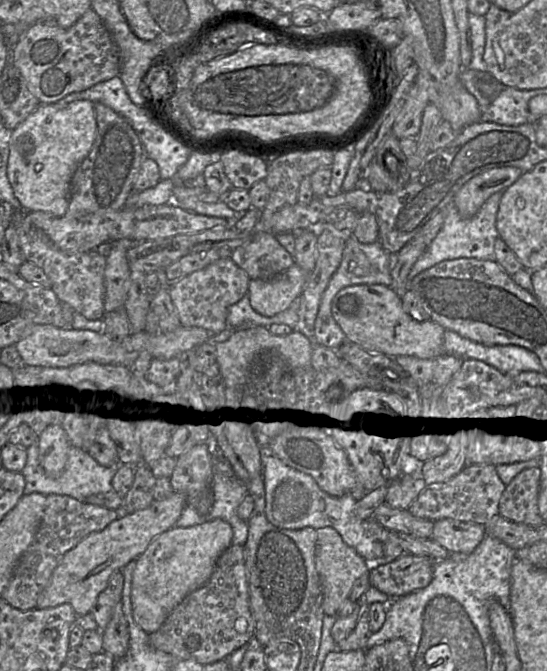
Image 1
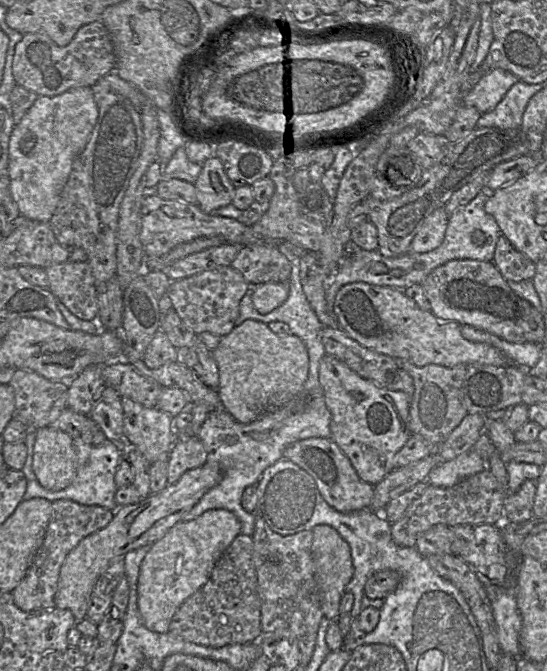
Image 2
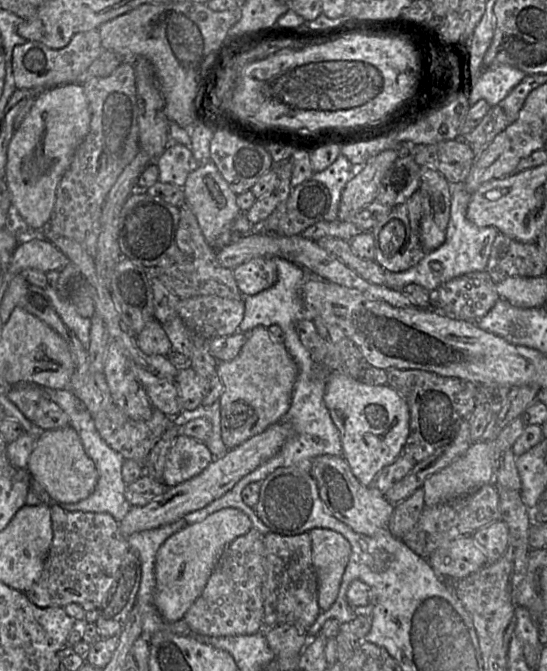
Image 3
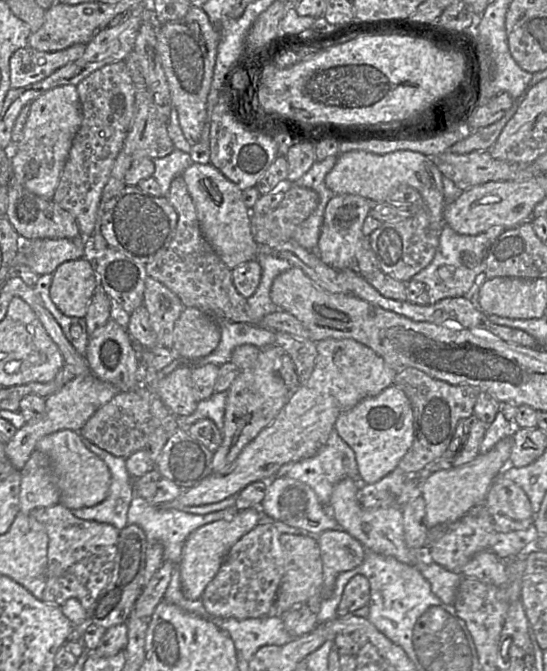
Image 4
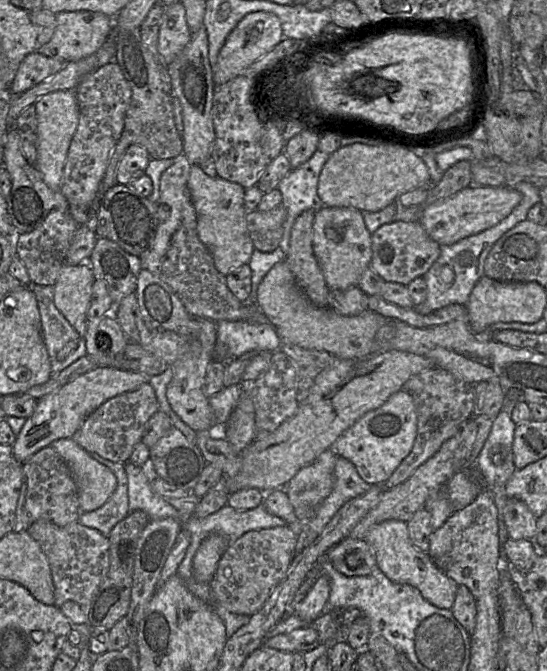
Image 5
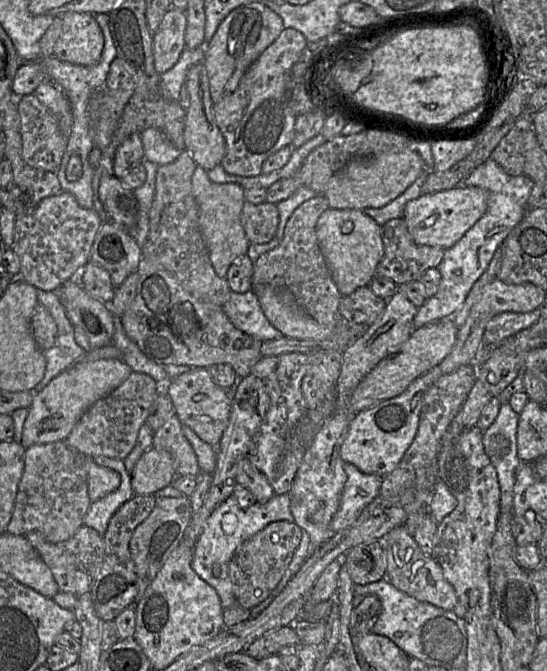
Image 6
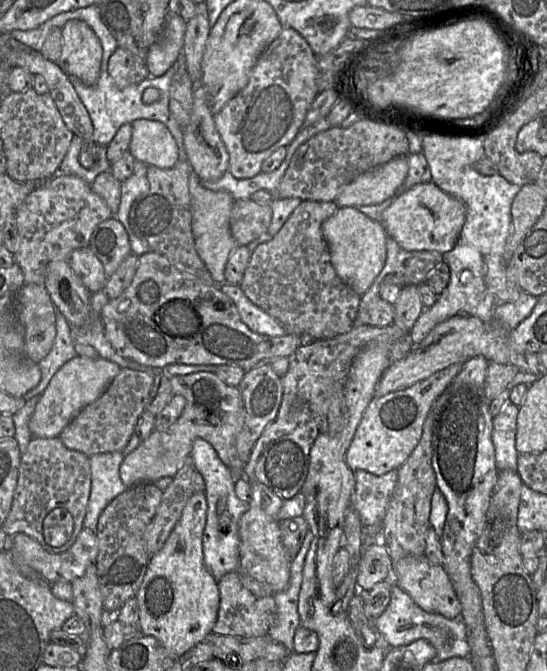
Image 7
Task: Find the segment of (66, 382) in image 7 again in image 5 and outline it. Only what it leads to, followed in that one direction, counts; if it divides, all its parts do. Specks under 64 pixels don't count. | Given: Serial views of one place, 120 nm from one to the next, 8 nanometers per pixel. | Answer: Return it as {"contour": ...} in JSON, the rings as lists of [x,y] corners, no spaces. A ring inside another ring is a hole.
{"contour":[[[112,366],[98,367],[78,376],[53,393],[41,397],[12,444],[14,457],[23,464],[34,453],[49,446],[54,440],[72,437],[86,417],[105,401],[135,390],[148,382],[149,378],[150,376],[140,372]]]}

